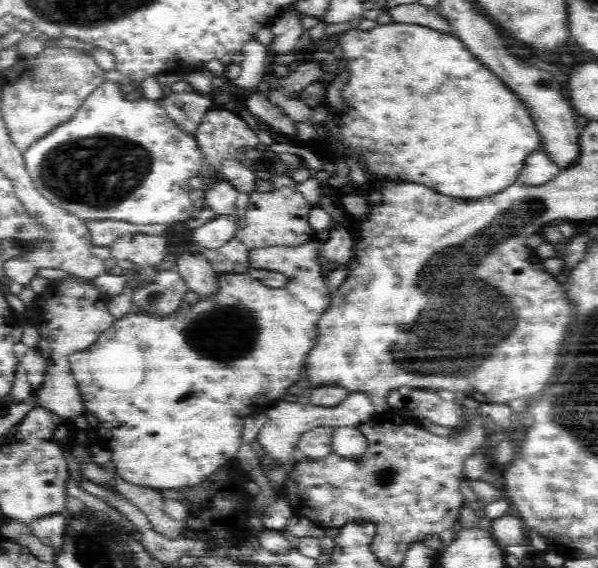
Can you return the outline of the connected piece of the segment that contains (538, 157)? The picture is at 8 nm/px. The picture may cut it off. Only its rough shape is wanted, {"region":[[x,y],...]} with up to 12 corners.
{"region":[[543,149],[532,152],[517,180],[541,185],[561,173]]}

